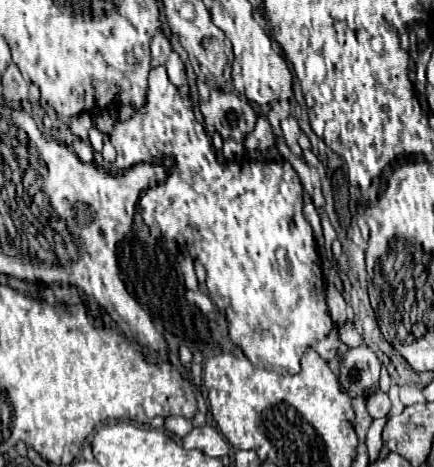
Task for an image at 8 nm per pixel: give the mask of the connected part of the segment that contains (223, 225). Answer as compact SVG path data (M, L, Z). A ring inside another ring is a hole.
M159 66L159 68L153 68L151 72L149 72L149 88L147 88L147 98L145 98L147 102L139 108L139 112L133 116L133 118L129 118L129 120L125 120L125 122L115 122L115 126L113 126L113 132L109 134L111 136L111 144L113 144L113 148L117 150L117 160L115 160L115 168L121 168L121 170L125 170L125 168L129 168L129 166L133 166L133 164L141 164L141 162L155 162L155 164L161 164L161 158L169 158L169 166L167 166L167 176L165 176L165 180L163 182L159 182L155 188L149 188L149 190L145 190L143 194L141 194L141 198L139 198L139 206L141 206L141 216L143 216L143 220L145 220L145 224L149 226L149 230L151 230L151 234L153 236L165 236L165 238L171 238L171 240L175 240L177 242L178 247L182 251L187 251L188 254L193 254L195 258L201 260L201 264L205 266L205 270L207 270L207 290L209 290L209 296L213 294L213 302L225 312L225 316L227 316L227 322L229 322L229 338L233 340L233 344L237 344L247 356L249 356L249 352L253 352L267 368L271 368L271 370L275 370L275 372L283 372L283 374L297 374L299 372L299 358L301 358L301 354L303 354L303 350L305 348L313 348L313 350L317 350L325 360L329 360L329 358L341 358L343 356L343 352L347 350L347 346L337 338L337 328L335 328L335 324L331 322L331 316L327 314L327 306L325 306L325 298L323 298L323 294L325 294L325 284L323 284L323 274L321 274L321 262L319 262L319 254L317 254L317 242L315 242L315 236L313 236L313 230L311 230L311 224L305 220L305 216L303 216L303 212L301 212L301 208L303 208L303 186L301 186L301 180L299 180L299 176L297 176L297 172L291 168L291 164L287 160L275 160L275 161L264 161L260 162L257 160L239 160L239 162L229 162L227 166L225 164L219 164L217 162L217 158L215 156L211 156L211 154L215 154L213 152L213 146L211 146L211 138L207 136L207 132L203 130L203 126L195 120L195 116L193 116L193 110L191 110L191 100L189 98L181 98L179 96L179 90L175 88L175 86L171 86L171 82L169 82L169 78L167 78L167 70L163 68L163 66Z

